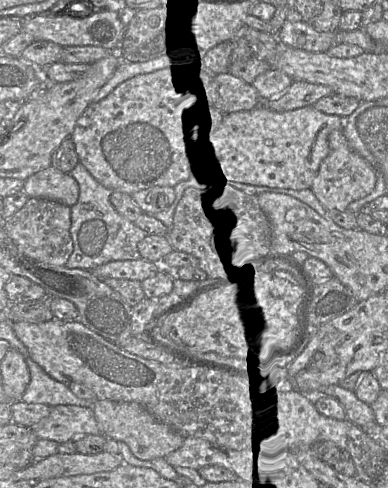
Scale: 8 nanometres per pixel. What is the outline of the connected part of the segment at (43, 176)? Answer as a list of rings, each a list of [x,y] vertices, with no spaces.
[[[52,165],[24,180],[23,191],[28,198],[43,198],[72,207],[79,198],[79,185],[69,174]]]

